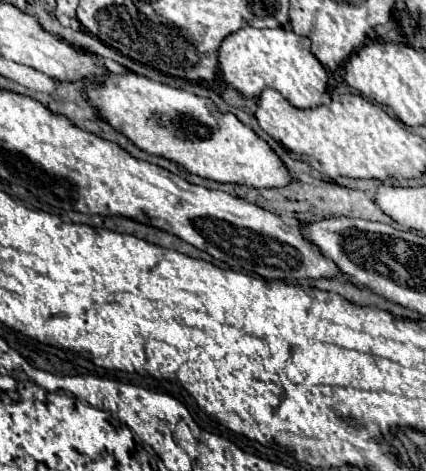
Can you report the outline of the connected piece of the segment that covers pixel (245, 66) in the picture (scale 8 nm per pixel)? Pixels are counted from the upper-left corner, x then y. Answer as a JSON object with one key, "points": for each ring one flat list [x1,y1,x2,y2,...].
{"points":[[244,27,230,33,220,45,220,69,224,81,236,87,246,97,258,97,262,89,272,87,280,91,294,107,310,109,322,103,328,73,324,65,312,55,310,39,300,37,284,27,256,29]]}

